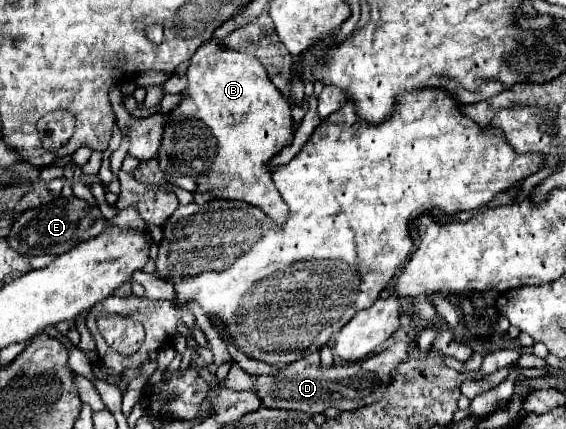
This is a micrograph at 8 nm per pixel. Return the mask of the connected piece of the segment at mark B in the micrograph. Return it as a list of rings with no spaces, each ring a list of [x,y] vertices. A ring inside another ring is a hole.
[[[214,41],[206,43],[192,55],[186,75],[186,97],[170,113],[164,141],[158,151],[158,163],[166,175],[166,181],[192,193],[212,193],[214,199],[236,199],[260,207],[278,227],[284,227],[284,223],[288,221],[288,205],[276,191],[270,161],[294,139],[290,103],[268,79],[266,69],[256,57],[244,51],[222,49]]]

